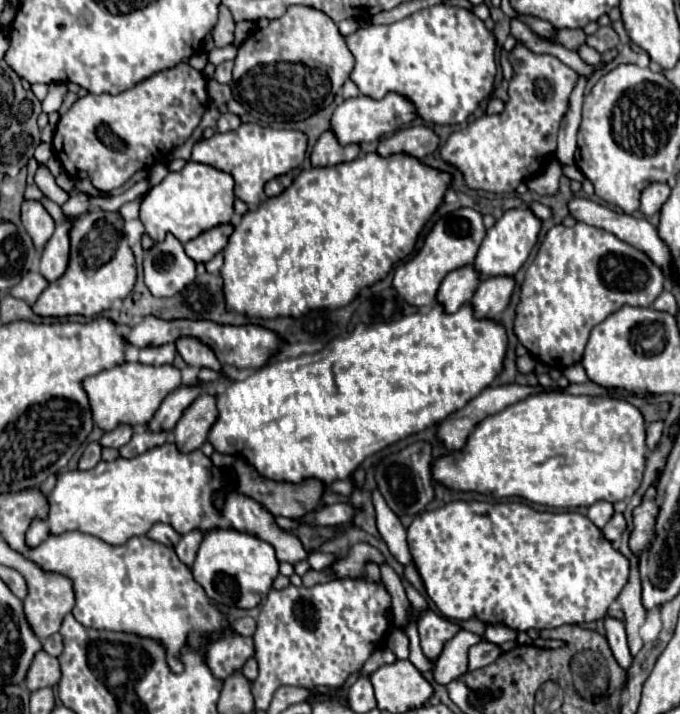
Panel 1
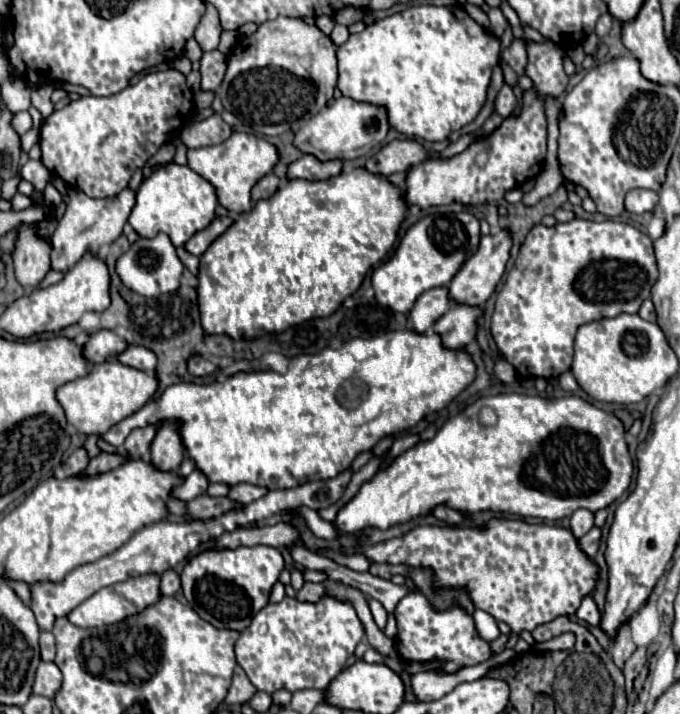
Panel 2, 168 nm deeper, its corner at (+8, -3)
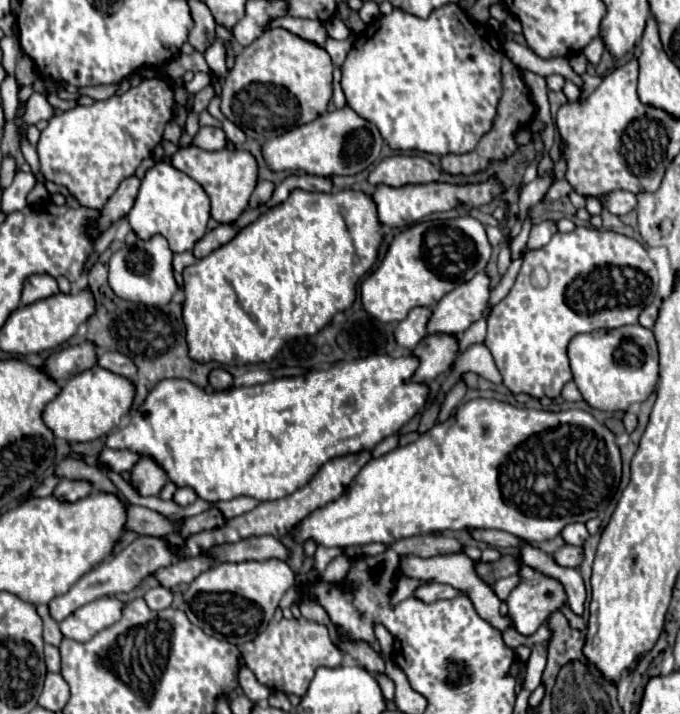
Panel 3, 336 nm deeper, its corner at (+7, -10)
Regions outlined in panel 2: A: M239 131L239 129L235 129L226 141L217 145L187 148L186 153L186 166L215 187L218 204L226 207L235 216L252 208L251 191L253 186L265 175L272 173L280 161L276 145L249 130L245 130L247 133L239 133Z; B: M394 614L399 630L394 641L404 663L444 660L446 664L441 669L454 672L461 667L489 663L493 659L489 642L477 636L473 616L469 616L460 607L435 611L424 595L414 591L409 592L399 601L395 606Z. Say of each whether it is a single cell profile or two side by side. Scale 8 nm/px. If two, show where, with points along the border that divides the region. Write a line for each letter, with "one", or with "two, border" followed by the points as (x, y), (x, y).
A: one
B: one

